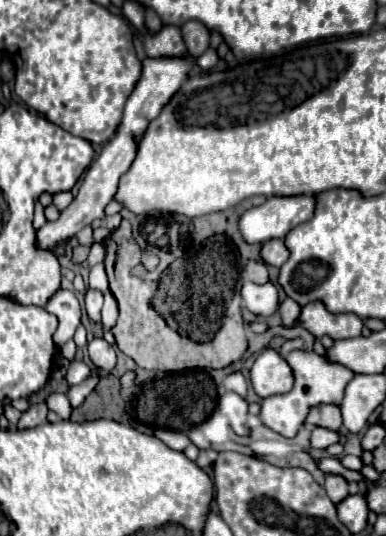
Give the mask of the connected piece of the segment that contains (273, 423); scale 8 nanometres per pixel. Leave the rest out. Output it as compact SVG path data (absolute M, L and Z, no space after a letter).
M292 351L286 357L286 361L294 369L294 387L284 395L272 395L272 397L262 399L260 419L272 431L276 431L284 437L294 437L298 433L298 429L304 425L308 411L312 407L342 403L346 383L354 377L354 373L346 367L338 367L338 363L326 363L326 359L316 355L314 351Z

